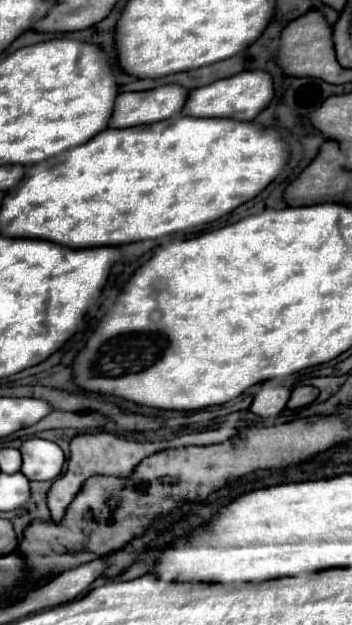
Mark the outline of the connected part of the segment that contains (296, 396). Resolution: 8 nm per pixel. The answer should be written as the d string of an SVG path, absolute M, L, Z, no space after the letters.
M296 387L290 395L288 401L288 409L298 409L298 407L306 407L310 403L314 403L318 397L318 389L316 387Z

